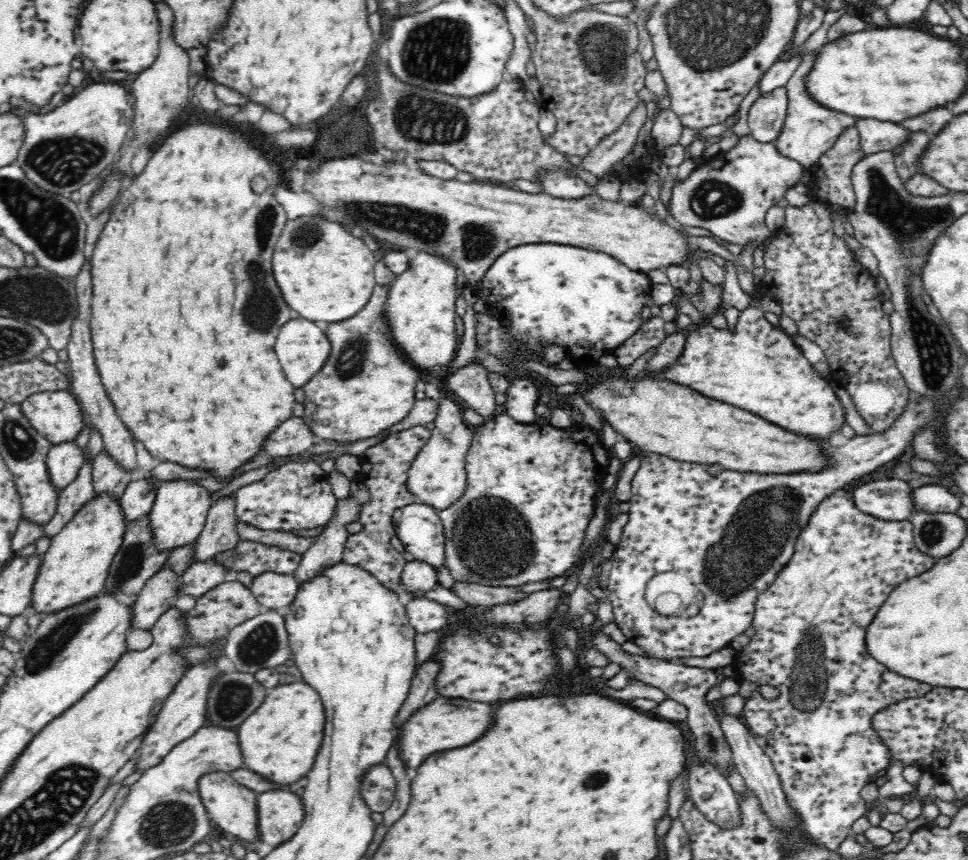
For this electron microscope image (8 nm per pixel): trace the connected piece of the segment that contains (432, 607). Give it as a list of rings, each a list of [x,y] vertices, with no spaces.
[[[410,597],[404,602],[407,617],[416,632],[440,630],[448,624],[446,606],[423,597]]]

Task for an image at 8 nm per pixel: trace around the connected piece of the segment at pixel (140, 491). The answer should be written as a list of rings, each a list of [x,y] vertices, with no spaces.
[[[149,478],[128,484],[124,495],[120,498],[120,507],[128,521],[148,515],[154,508],[158,496],[158,490],[153,487],[155,481],[154,478]]]

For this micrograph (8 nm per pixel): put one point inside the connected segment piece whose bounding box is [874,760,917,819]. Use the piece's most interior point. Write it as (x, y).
(896, 786)

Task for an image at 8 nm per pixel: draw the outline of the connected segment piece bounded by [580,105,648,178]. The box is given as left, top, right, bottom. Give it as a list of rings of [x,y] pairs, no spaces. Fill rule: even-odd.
[[[638,105],[625,125],[622,125],[614,134],[604,137],[599,145],[583,158],[580,168],[599,178],[603,177],[608,173],[610,166],[620,162],[631,150],[640,127],[647,121],[646,105]]]

